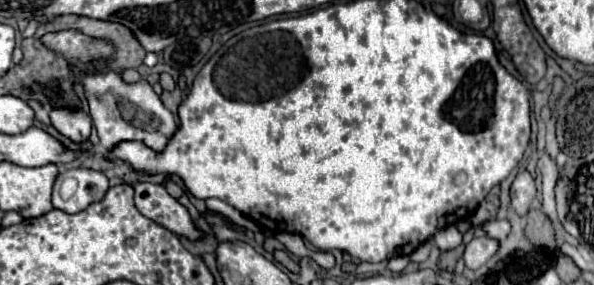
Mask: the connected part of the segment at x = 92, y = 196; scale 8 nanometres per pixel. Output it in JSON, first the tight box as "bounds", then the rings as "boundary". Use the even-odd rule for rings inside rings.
{"bounds":[53,168,109,214],"boundary":[[[89,168],[65,170],[63,174],[59,174],[59,178],[57,178],[55,186],[53,186],[53,208],[63,210],[63,212],[69,212],[69,214],[81,212],[91,202],[101,200],[105,196],[107,188],[109,188],[109,182],[107,182],[107,176],[103,172],[89,170]],[[67,176],[73,176],[79,182],[79,186],[77,186],[75,194],[69,200],[63,200],[61,194],[59,194],[59,186],[61,186],[63,178],[67,178]]]}

